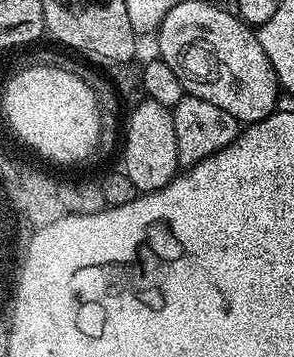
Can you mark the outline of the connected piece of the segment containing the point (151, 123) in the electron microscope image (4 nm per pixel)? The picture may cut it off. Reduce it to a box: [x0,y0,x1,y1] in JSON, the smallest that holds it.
[121,98,181,193]

